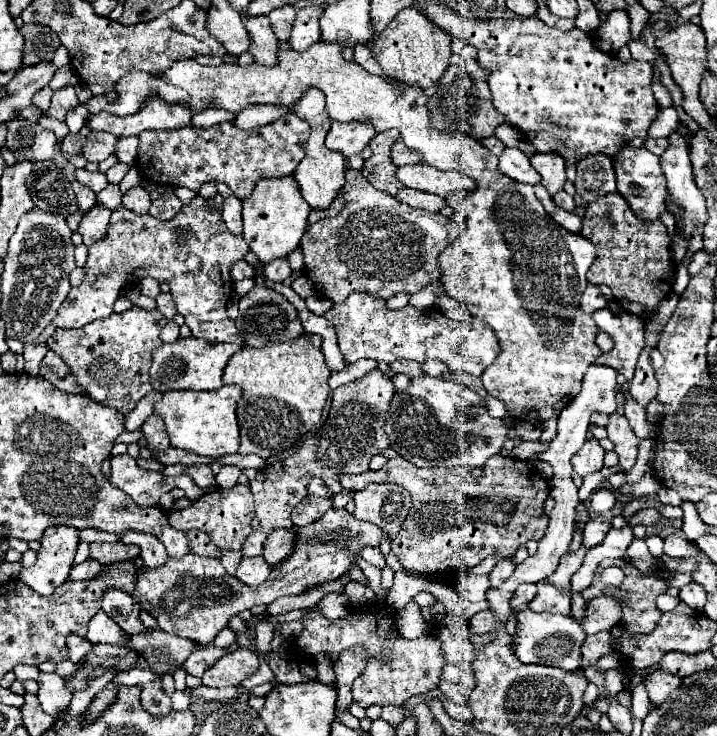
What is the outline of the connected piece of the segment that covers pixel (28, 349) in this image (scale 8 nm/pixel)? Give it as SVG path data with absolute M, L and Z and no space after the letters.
M41 343L41 345L25 345L25 351L23 351L23 357L25 357L25 373L29 375L37 375L39 373L39 361L43 359L43 355L47 353L47 345Z

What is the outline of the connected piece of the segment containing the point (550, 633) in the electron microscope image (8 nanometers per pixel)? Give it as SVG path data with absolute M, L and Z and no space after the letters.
M519 611L517 613L517 633L515 633L515 655L523 663L539 663L551 665L565 671L577 671L581 665L581 645L585 641L585 631L579 623L561 613L535 613L535 611Z

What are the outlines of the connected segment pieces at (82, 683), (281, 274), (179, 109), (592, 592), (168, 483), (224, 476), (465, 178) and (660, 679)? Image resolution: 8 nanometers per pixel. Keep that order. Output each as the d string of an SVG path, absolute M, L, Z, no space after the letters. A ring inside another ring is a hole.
M95 643L93 651L83 659L85 659L83 665L75 673L65 677L65 687L71 693L85 691L93 679L105 675L111 669L115 671L135 669L139 661L137 653L131 653L131 649L117 647L117 645L103 645L103 643Z
M271 261L269 265L265 265L265 277L269 281L275 281L275 283L281 283L281 281L289 279L291 277L289 263L287 261Z
M155 95L149 96L141 111L127 117L117 117L107 111L97 113L87 125L93 131L109 131L117 137L143 133L145 129L181 129L189 125L191 109L184 104L170 105Z
M605 559L605 561L597 567L593 583L591 583L587 589L583 589L581 595L583 595L585 601L589 601L589 599L593 599L593 597L597 597L597 595L601 595L601 593L609 593L609 595L623 597L623 599L625 599L625 607L623 607L621 627L623 627L625 631L633 631L633 633L651 633L651 629L655 627L655 623L657 623L659 617L661 617L661 611L655 607L655 597L661 595L661 593L665 593L667 587L669 587L669 585L663 581L665 575L673 575L673 573L669 573L669 571L665 571L665 569L659 569L659 571L653 573L653 575L643 575L641 571L637 571L633 565L629 565L629 563L623 561L623 559ZM611 565L621 567L623 573L625 573L625 581L623 581L621 587L607 587L607 585L603 585L603 581L601 581L601 571L603 571L605 567L611 567Z
M127 453L111 457L111 479L109 481L121 491L125 491L141 507L151 507L151 505L155 507L159 497L163 493L169 493L175 487L183 489L189 501L195 501L197 497L203 495L203 489L193 485L191 477L185 477L185 475L165 477L155 471L145 471Z
M223 465L221 471L217 473L217 485L219 485L219 487L231 487L233 483L237 483L239 475L241 475L241 469L239 469L239 467Z
M425 163L399 167L397 169L397 179L405 187L411 187L411 189L417 189L417 191L435 193L439 197L447 197L449 193L473 189L473 181L471 181L469 175L457 173L457 171L445 173L445 171L433 169L431 165L425 165Z
M657 669L657 671L649 673L643 683L645 683L645 689L649 693L649 703L661 705L663 701L667 701L669 693L673 693L673 689L677 689L677 685L681 685L681 679Z

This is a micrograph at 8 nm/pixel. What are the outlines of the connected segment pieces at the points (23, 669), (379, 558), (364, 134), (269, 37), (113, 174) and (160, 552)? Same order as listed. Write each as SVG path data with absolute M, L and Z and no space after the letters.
M17 665L13 671L15 671L19 681L27 681L27 679L37 679L39 677L39 669L31 667L31 665Z
M363 549L363 551L361 551L361 557L363 557L367 563L371 563L371 565L375 565L375 567L379 567L379 569L385 567L385 557L383 557L383 553L381 553L379 549Z
M333 121L325 145L329 149L341 151L345 157L351 157L355 153L361 153L373 135L375 129L369 121L349 121L349 123Z
M243 15L243 23L251 33L251 49L249 53L253 55L255 63L259 65L275 65L277 63L277 53L279 53L279 39L275 37L275 33L271 31L269 19L267 17L245 17Z
M117 163L117 165L113 165L111 169L107 169L107 181L109 183L119 183L127 173L129 173L129 169L131 169L133 165L127 165L127 163Z
M125 531L119 535L121 543L133 543L141 547L141 559L145 561L147 567L157 567L161 563L165 563L167 551L163 547L161 541L157 541L157 537L151 537L149 533L141 533L141 531Z

